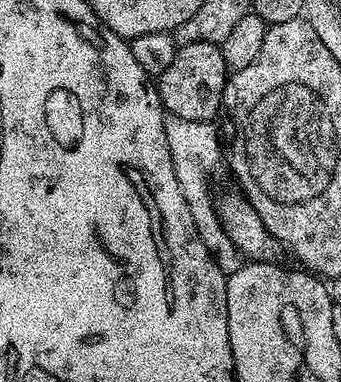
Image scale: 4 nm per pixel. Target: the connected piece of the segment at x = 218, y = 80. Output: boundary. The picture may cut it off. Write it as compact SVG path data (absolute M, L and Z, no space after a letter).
M198 42L197 44L185 44L176 49L173 62L169 68L165 68L163 74L158 75L157 89L159 99L163 102L163 109L168 115L181 117L189 121L210 122L220 117L223 109L223 89L227 83L229 71L225 64L225 56L222 49L213 42Z

